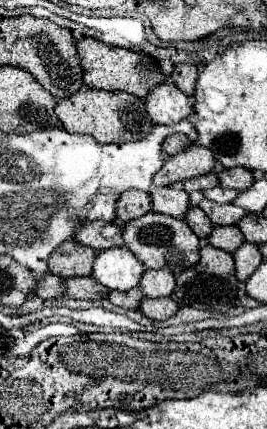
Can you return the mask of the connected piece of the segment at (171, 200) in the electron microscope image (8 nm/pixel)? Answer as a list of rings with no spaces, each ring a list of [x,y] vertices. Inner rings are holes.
[[[162,186],[156,188],[156,192],[150,192],[152,198],[152,210],[160,212],[160,214],[168,214],[174,218],[184,218],[190,202],[188,202],[188,194],[180,188],[170,188],[170,186]]]

